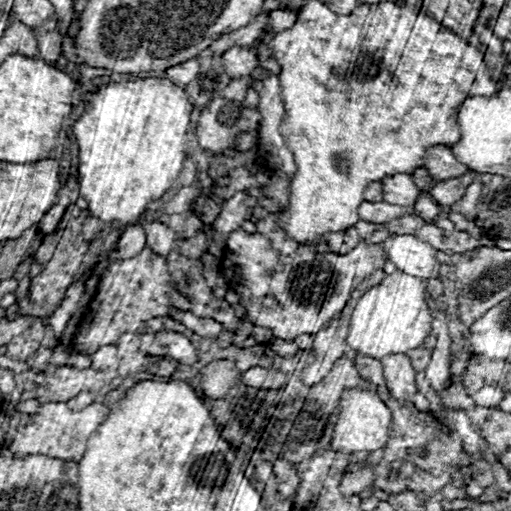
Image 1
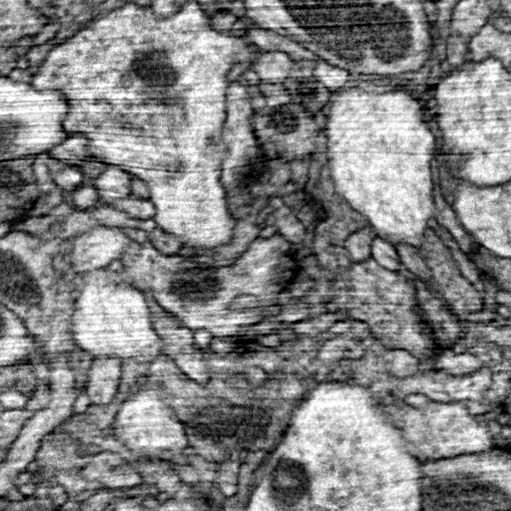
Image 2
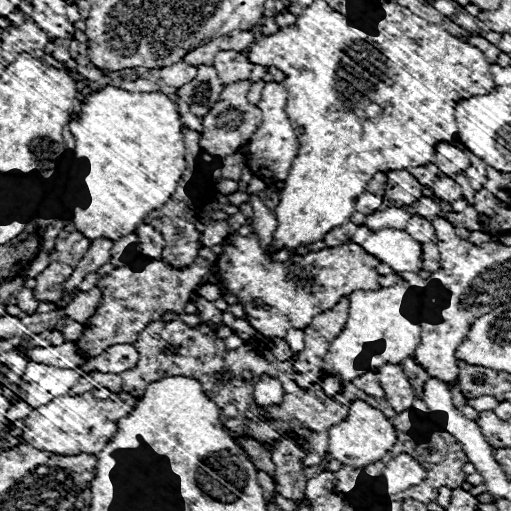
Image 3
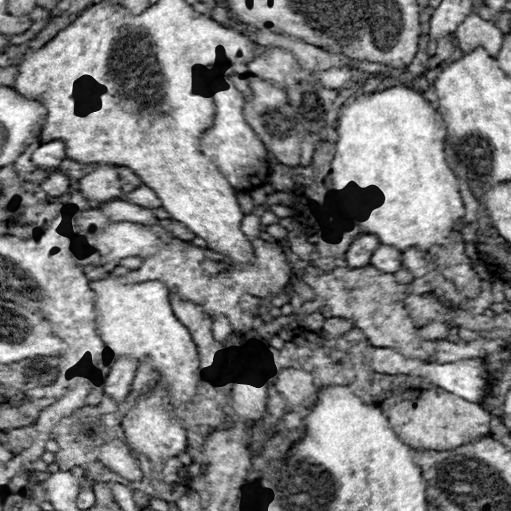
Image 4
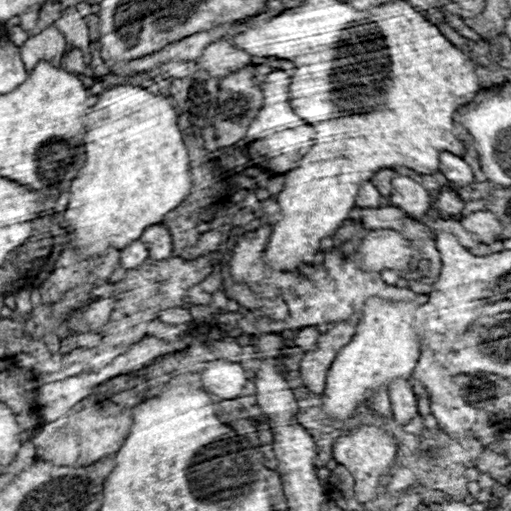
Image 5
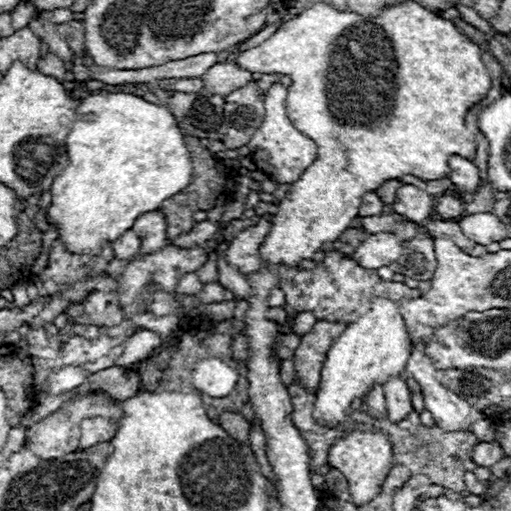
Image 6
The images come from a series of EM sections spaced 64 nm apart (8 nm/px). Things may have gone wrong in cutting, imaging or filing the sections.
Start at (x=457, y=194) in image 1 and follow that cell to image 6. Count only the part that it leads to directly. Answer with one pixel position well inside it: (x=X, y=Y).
(x=449, y=208)

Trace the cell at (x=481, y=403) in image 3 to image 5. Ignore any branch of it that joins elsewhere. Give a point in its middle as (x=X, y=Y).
(x=470, y=287)

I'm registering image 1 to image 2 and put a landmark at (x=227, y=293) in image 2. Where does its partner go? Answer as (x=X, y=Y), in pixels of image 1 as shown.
(x=282, y=293)

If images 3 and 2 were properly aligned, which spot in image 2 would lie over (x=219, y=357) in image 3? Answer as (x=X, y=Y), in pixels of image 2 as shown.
(x=288, y=358)

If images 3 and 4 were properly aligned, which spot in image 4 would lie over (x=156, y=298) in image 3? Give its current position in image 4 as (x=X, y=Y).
(x=350, y=305)

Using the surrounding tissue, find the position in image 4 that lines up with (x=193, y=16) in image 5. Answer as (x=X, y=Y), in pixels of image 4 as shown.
(x=310, y=27)

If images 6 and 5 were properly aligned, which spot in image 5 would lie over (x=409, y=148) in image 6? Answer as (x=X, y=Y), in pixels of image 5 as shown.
(x=402, y=141)

